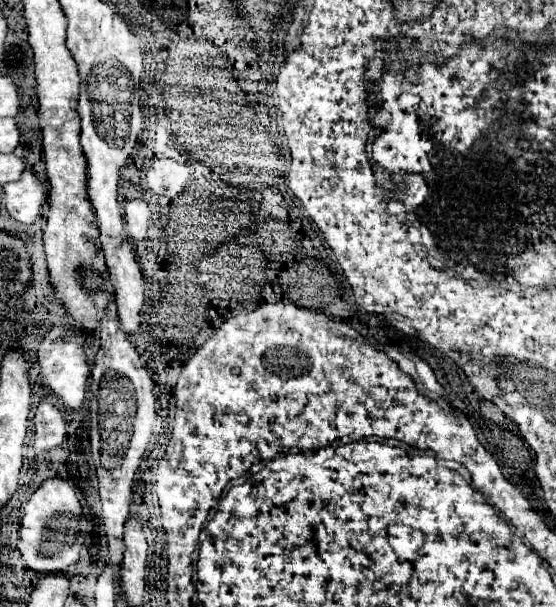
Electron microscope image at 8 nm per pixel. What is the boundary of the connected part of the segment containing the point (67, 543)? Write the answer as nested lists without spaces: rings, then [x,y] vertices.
[[[57,477],[47,479],[31,495],[31,499],[27,501],[27,505],[23,509],[17,547],[33,571],[37,571],[37,573],[65,571],[67,567],[71,567],[79,561],[79,553],[81,553],[81,547],[83,547],[87,535],[67,531],[67,527],[71,527],[81,517],[79,513],[81,513],[81,503],[75,495],[75,489],[63,479],[57,479]]]

